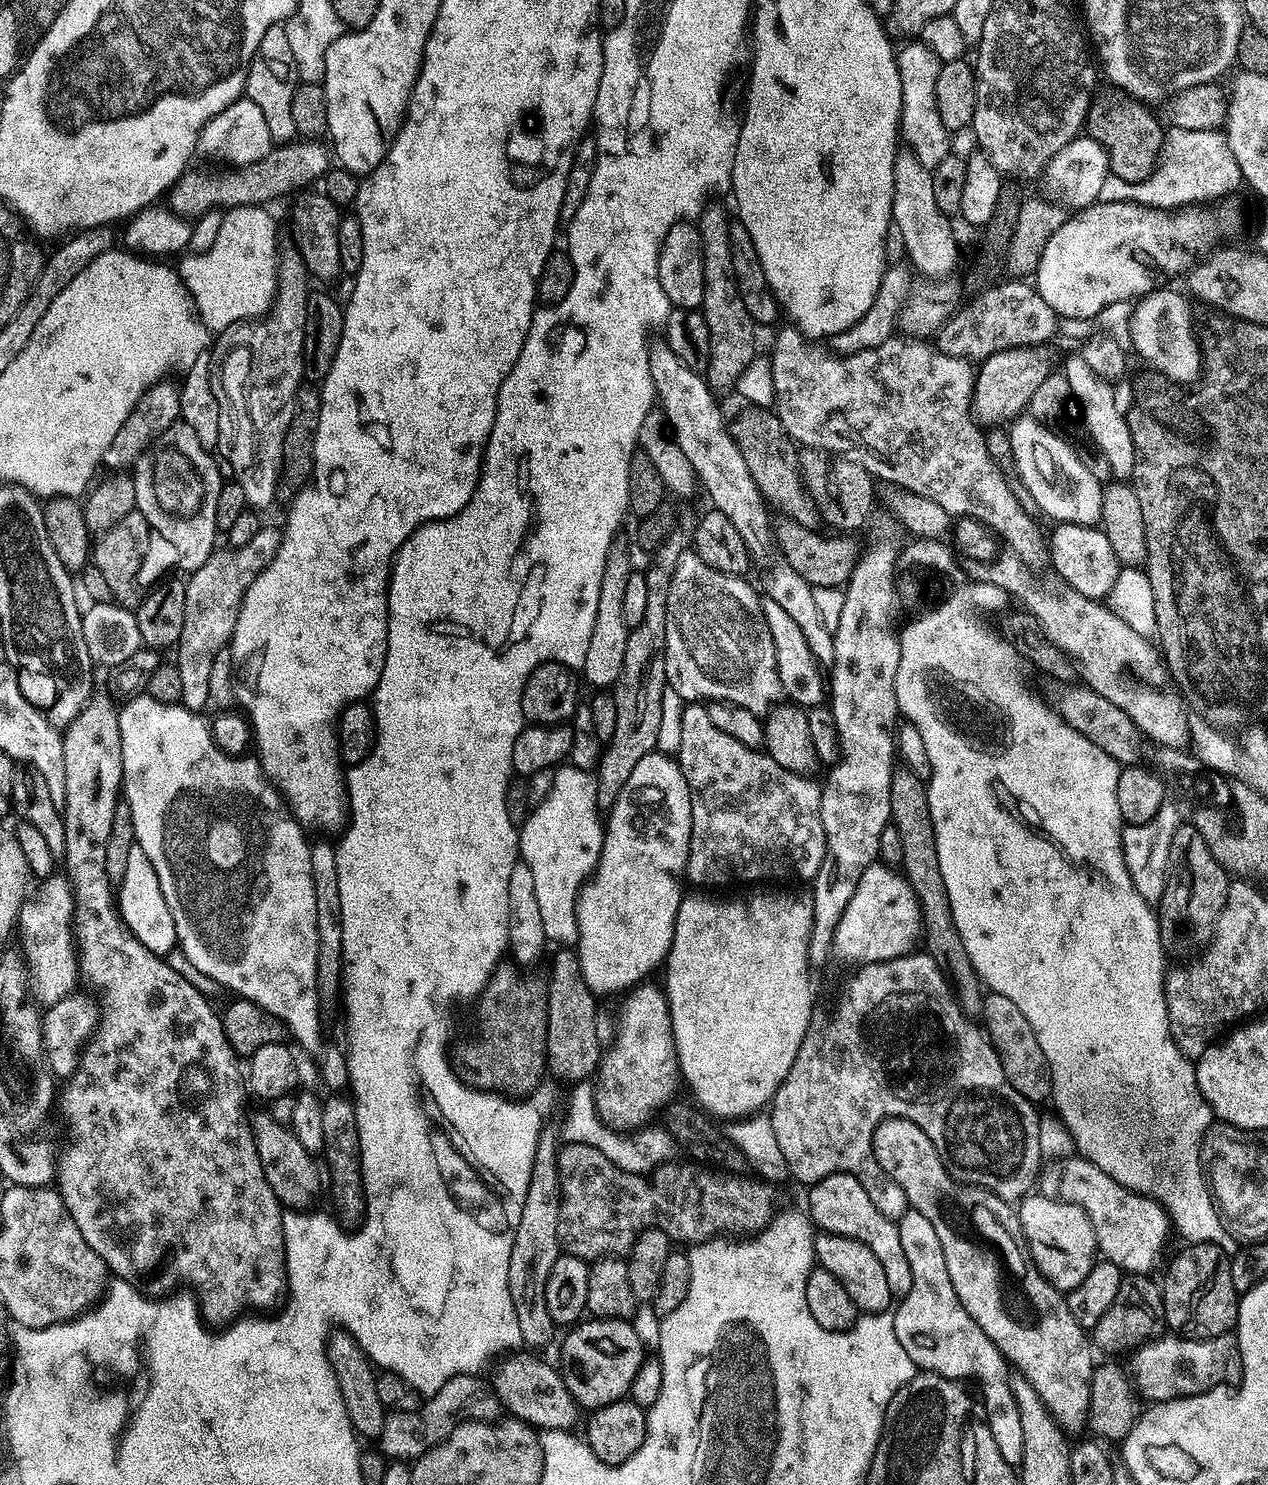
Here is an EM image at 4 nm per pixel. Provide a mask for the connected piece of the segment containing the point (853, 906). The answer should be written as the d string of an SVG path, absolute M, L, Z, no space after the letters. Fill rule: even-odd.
M883 862L866 866L846 906L846 914L842 914L842 922L838 922L835 951L840 951L848 960L856 960L857 965L873 964L909 955L921 936L920 903L907 878Z

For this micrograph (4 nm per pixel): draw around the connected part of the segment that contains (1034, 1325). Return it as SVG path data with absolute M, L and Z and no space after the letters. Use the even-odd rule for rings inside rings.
M894 1116L884 1120L872 1135L872 1152L876 1155L878 1166L902 1190L908 1208L918 1210L934 1226L938 1234L938 1242L942 1246L942 1254L946 1257L946 1270L950 1274L950 1282L954 1286L954 1294L958 1294L958 1302L982 1326L986 1338L994 1342L994 1346L1004 1355L1004 1359L1019 1375L1034 1386L1038 1398L1048 1407L1048 1413L1056 1419L1056 1424L1065 1433L1080 1432L1089 1427L1088 1411L1090 1410L1090 1394L1092 1393L1092 1360L1093 1345L1085 1329L1074 1322L1074 1314L1070 1314L1065 1293L1061 1292L1046 1279L1036 1267L1028 1271L1028 1280L1024 1282L1024 1274L1018 1274L1006 1252L1012 1252L1020 1244L1008 1244L1006 1240L994 1240L984 1234L970 1212L964 1210L964 1202L984 1202L993 1200L996 1195L985 1188L973 1188L971 1184L962 1184L951 1176L944 1168L944 1157L938 1154L936 1144L926 1138L926 1134L914 1122Z

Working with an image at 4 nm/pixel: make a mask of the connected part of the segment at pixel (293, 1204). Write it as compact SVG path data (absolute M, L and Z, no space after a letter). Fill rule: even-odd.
M264 1114L260 1121L257 1119L254 1131L262 1170L274 1194L280 1199L281 1205L292 1210L307 1209L309 1207L307 1204L314 1203L319 1198L320 1191L323 1188L325 1191L326 1188L326 1180L322 1175L322 1168L317 1157L308 1152L306 1146L302 1146L302 1142L298 1142L298 1138L292 1133L289 1125L280 1124L273 1120L271 1115ZM316 1160L318 1165L316 1165Z

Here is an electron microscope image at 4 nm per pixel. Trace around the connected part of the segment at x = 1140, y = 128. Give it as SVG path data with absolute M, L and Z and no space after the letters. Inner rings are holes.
M1104 86L1092 97L1086 121L1087 135L1104 147L1108 155L1111 175L1126 182L1142 182L1156 168L1159 148L1164 141L1165 129L1155 128L1151 107L1141 101L1133 100L1126 92L1115 86Z

